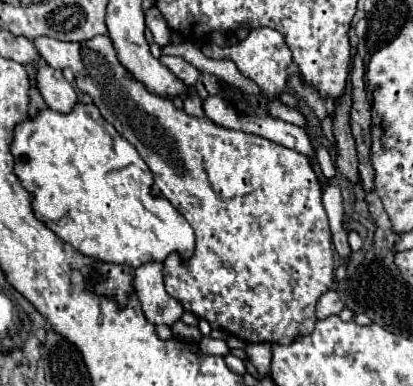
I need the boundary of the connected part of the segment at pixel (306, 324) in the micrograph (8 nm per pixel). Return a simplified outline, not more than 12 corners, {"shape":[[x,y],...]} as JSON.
{"shape":[[38,37],[196,233],[166,291],[290,345],[334,281],[308,157]]}

